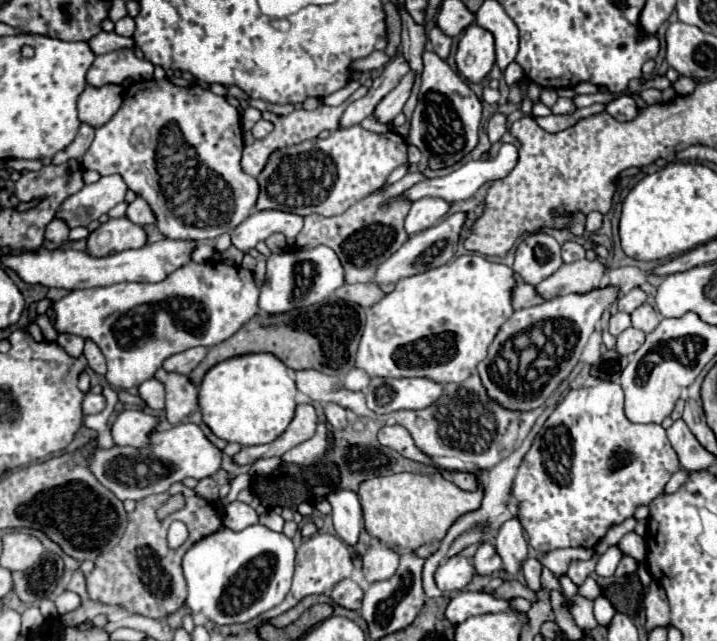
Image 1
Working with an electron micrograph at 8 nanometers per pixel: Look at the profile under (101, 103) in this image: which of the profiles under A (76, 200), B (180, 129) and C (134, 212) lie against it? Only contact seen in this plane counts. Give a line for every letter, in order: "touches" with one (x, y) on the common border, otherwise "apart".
A: apart
B: touches (115, 112)
C: apart

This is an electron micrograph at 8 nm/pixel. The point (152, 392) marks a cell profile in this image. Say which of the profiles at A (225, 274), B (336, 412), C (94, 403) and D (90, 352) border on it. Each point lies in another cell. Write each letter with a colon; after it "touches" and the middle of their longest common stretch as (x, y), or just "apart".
A: touches (144, 381)
B: apart
C: apart
D: apart

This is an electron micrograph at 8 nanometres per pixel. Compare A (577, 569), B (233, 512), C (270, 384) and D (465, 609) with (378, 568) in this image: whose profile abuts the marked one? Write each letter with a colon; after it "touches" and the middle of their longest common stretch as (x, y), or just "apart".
A: apart
B: apart
C: apart
D: apart

